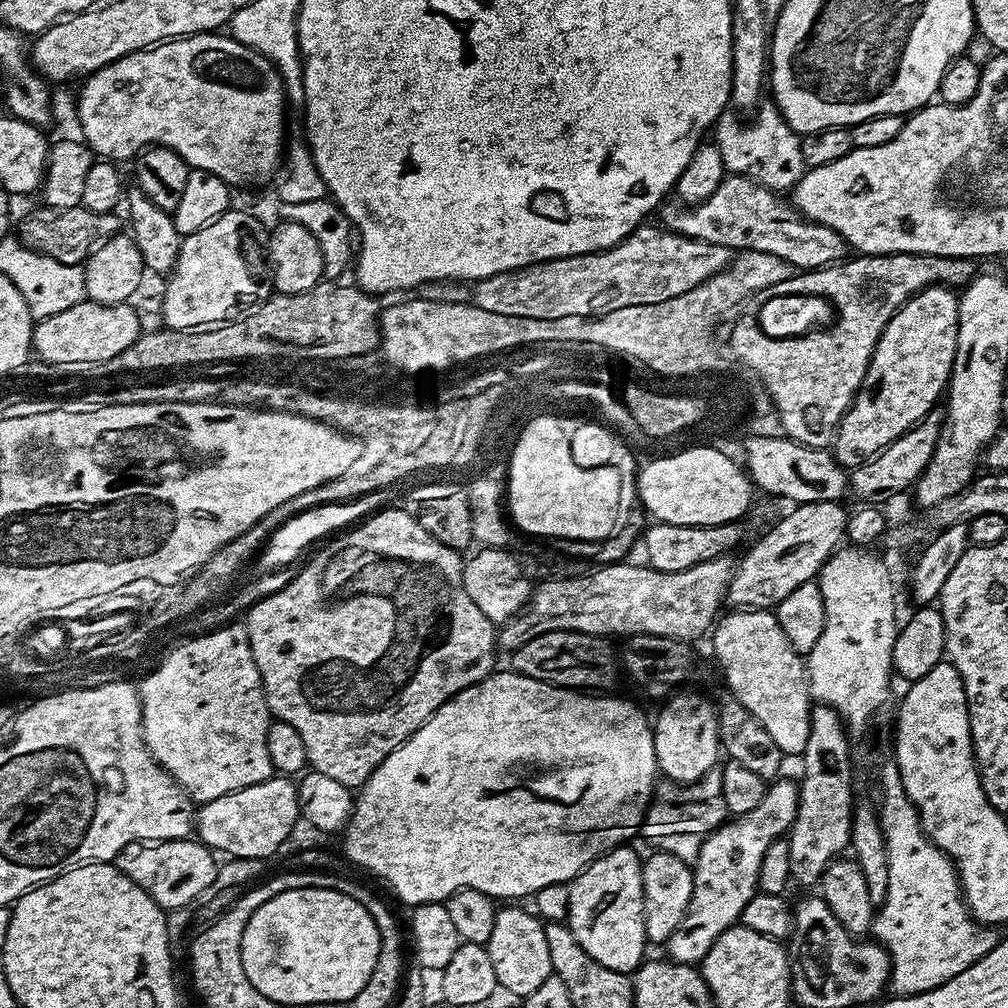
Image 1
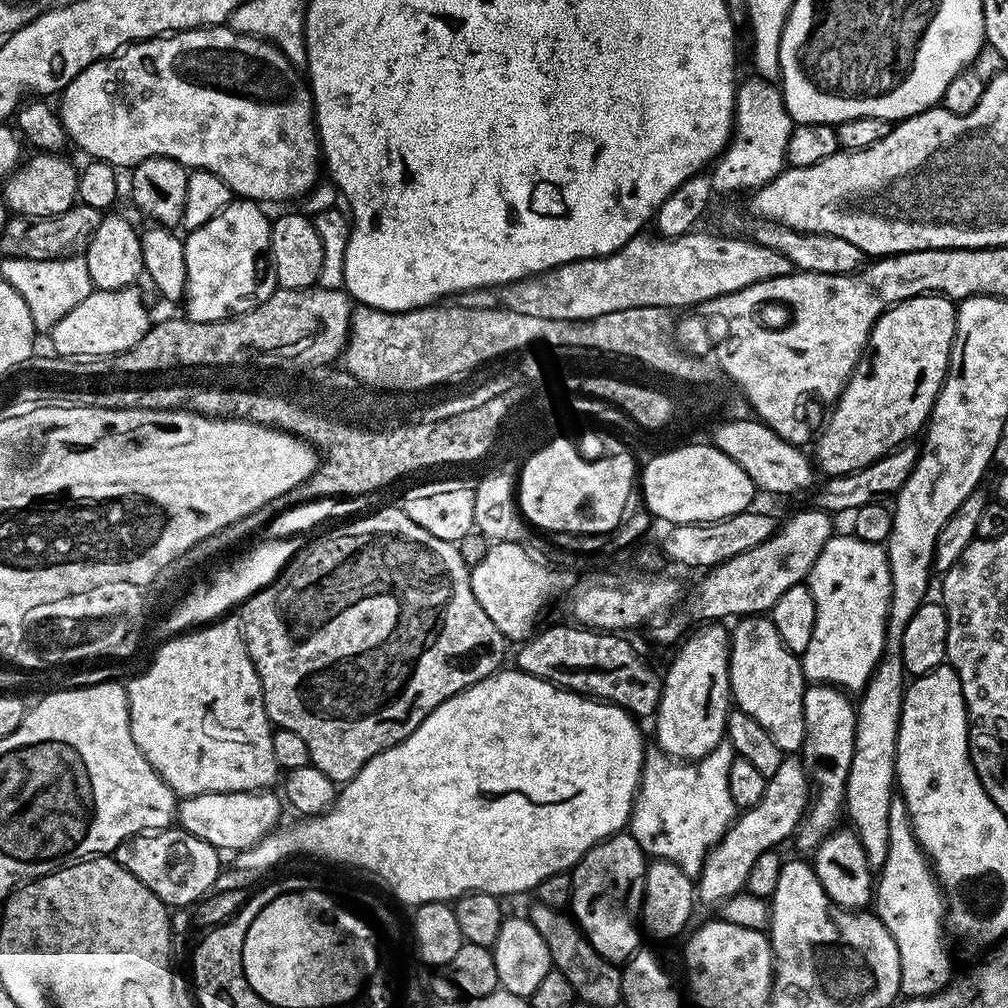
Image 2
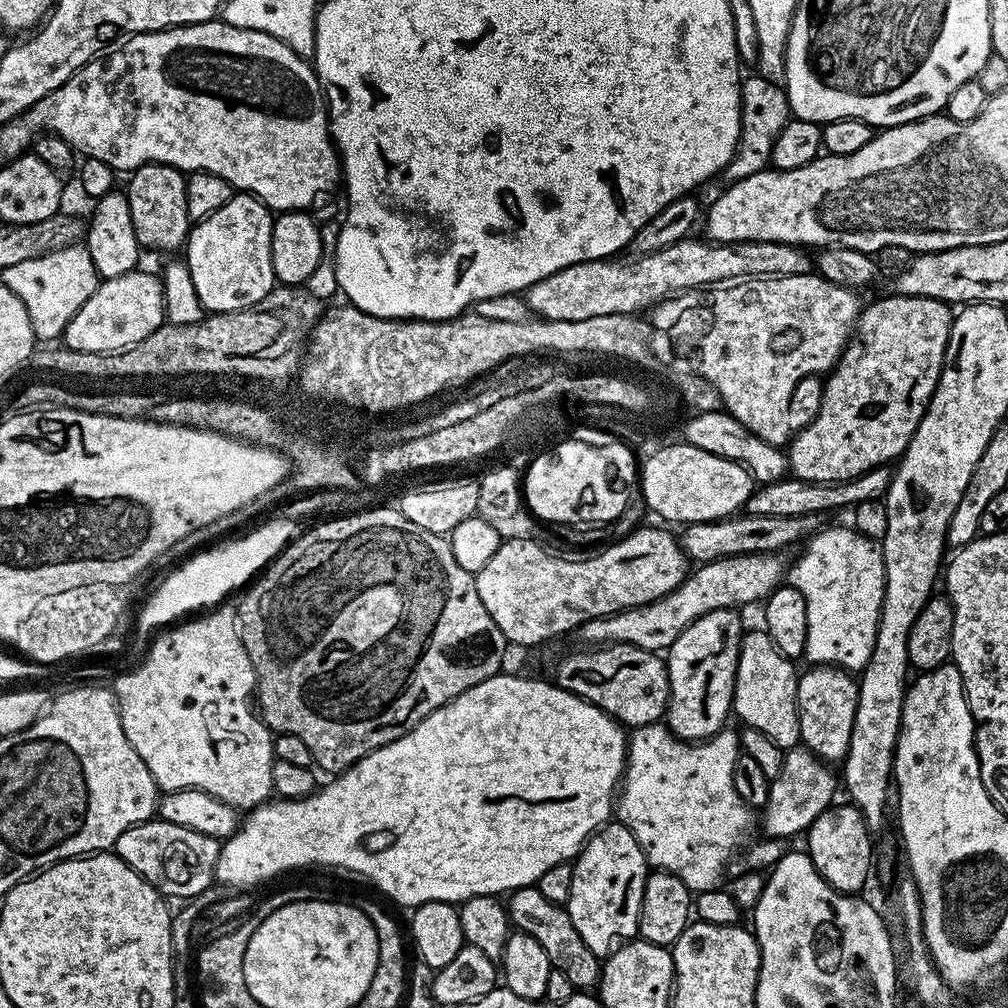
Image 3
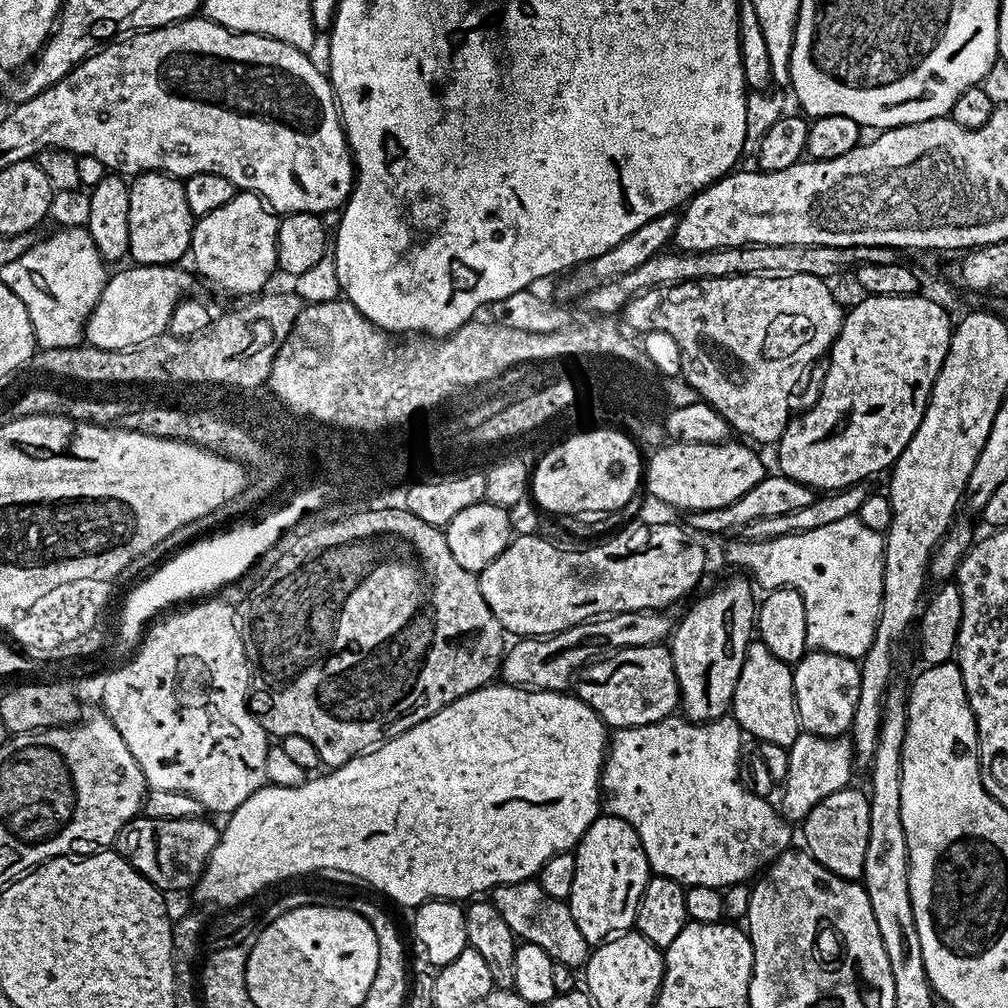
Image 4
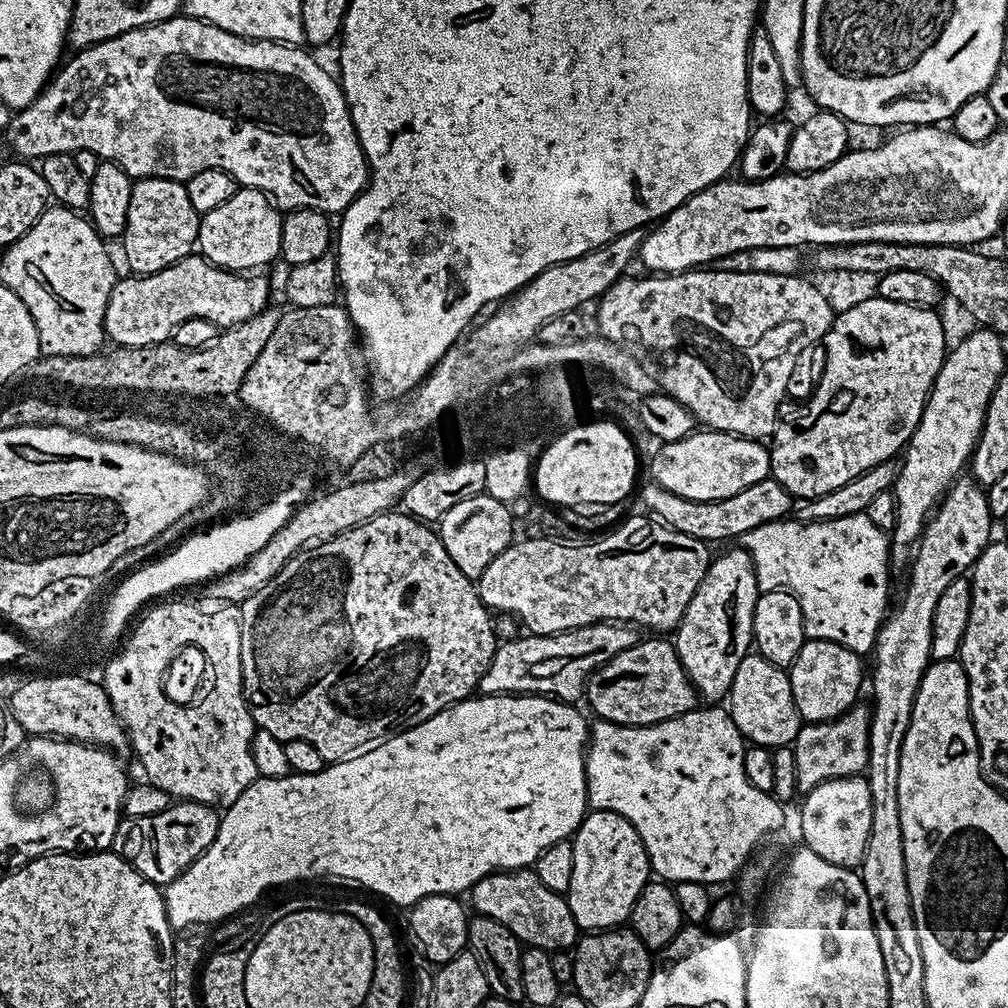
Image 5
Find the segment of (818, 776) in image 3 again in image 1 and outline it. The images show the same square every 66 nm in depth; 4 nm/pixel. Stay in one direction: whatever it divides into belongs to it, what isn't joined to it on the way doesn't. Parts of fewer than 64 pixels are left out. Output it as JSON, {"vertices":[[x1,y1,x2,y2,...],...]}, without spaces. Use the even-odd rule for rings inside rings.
{"vertices":[[777,778,765,787,762,802,758,802,750,814,725,819,702,842,692,869,694,890,690,894,686,918,682,918,678,930,666,941,667,955,675,963,699,965,716,939,741,919,743,908,758,892,756,883,762,854,766,854,770,842,781,839,792,827,796,807,800,805,797,781,784,779]]}

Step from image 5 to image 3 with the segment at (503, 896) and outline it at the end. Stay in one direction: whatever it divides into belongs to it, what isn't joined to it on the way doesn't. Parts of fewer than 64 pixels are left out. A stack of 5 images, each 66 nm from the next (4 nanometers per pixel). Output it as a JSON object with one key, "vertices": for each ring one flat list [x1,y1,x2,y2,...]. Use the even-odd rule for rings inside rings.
{"vertices":[[534,886,517,888,507,897,506,907,508,919,519,931,530,934,542,950,546,950,546,958,550,958,553,968,562,970,566,978,570,978,573,989,592,990,597,987,602,967,601,957,595,956,582,942,578,930,574,930,574,922,570,922,567,907,550,902,550,898,542,898,542,894]]}

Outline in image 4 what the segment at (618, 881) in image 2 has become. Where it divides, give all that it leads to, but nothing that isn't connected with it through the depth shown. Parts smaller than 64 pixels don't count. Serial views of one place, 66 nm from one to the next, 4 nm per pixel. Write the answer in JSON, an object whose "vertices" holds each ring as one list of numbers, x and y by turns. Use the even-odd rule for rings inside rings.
{"vertices":[[601,814,589,826,586,834,576,845,576,869,574,870,574,890,570,890,567,906,574,922,578,922,578,930,588,939,589,945,595,946,621,932,627,932,636,923,636,911,644,893,644,887,650,879,648,859,644,853,642,842,634,830,622,818]]}

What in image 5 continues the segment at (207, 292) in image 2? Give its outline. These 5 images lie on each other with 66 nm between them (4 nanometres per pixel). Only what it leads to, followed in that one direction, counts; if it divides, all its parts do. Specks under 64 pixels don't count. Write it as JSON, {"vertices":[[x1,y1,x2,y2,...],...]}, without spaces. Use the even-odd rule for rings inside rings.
{"vertices":[[237,187,235,194,222,202,222,206,201,215,199,255,230,272,248,274,253,270,264,270,272,259,280,256,283,221,281,209,268,193,259,192,257,188]]}

